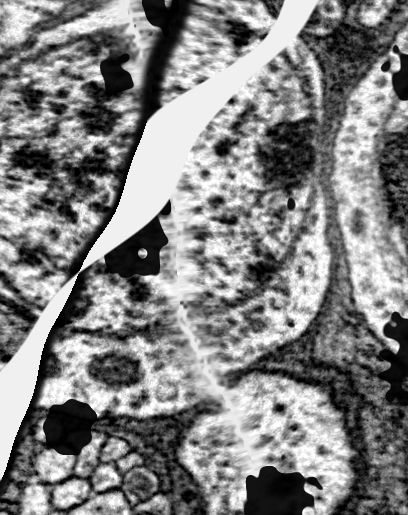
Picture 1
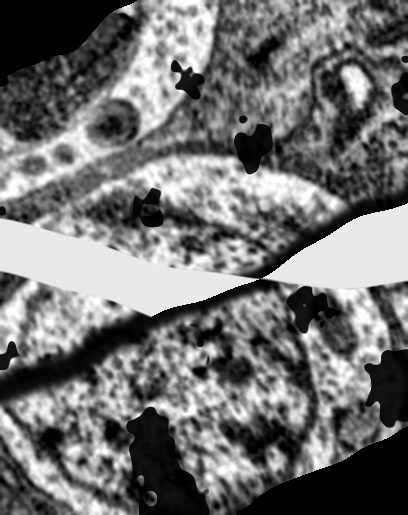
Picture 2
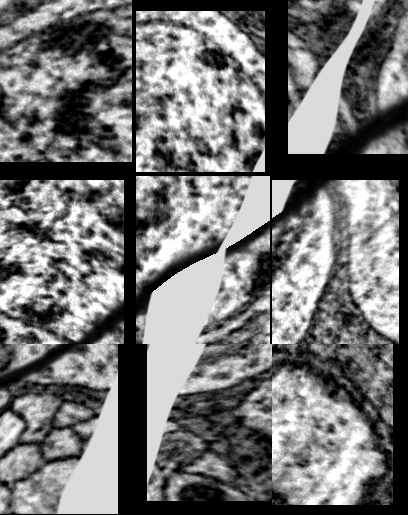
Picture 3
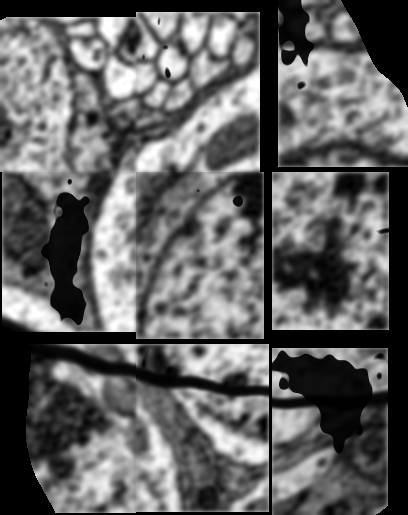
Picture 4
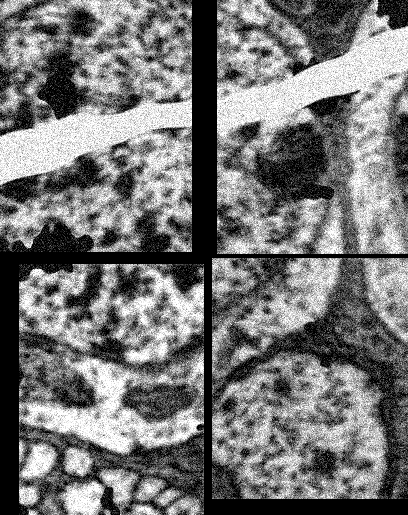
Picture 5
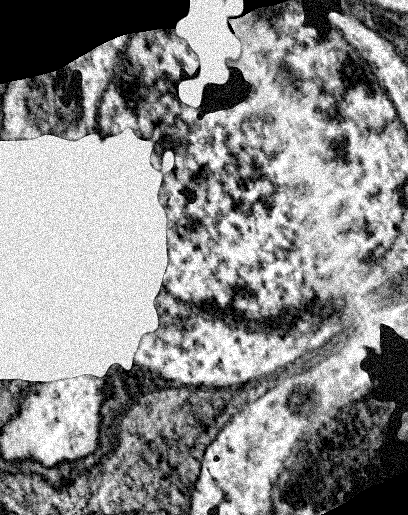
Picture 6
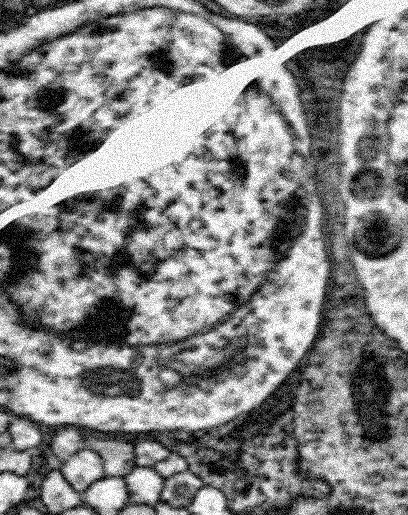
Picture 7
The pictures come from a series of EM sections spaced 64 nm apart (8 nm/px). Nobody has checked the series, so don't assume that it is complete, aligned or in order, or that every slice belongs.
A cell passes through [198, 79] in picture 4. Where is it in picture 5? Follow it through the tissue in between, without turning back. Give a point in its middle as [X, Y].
[119, 483]

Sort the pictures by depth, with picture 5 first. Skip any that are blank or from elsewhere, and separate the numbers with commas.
5, 1, 3, 6, 2, 7, 4

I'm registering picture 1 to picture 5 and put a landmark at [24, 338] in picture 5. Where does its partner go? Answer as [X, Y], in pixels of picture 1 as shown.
[3, 302]

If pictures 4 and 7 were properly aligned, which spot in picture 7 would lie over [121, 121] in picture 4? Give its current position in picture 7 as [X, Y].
[227, 468]

